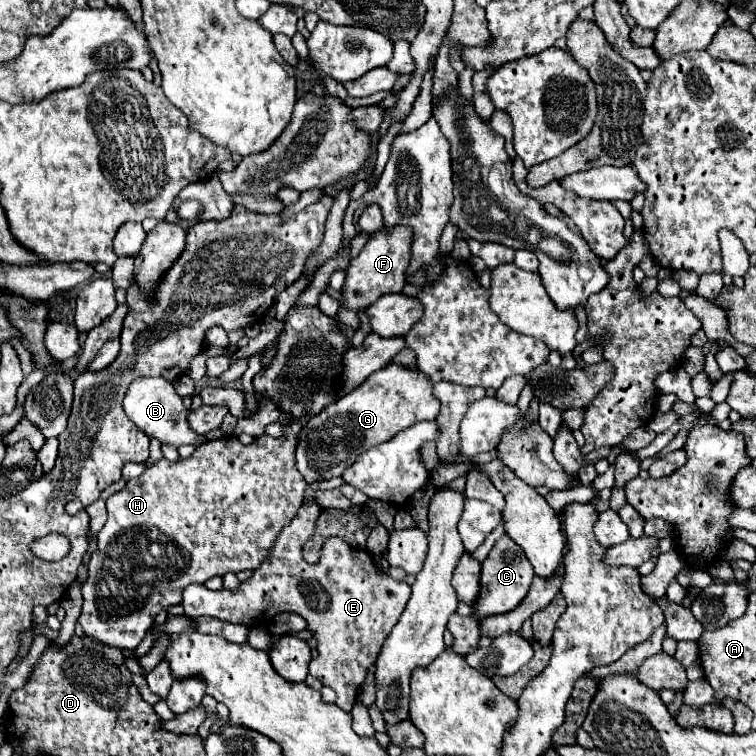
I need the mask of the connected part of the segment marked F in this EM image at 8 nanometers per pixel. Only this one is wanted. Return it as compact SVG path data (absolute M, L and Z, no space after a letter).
M383 227L381 231L369 235L367 245L359 253L359 257L351 261L347 269L347 277L343 285L345 305L353 311L359 311L373 305L385 293L399 293L407 283L405 271L409 267L411 243L413 243L413 231L409 231L409 227Z

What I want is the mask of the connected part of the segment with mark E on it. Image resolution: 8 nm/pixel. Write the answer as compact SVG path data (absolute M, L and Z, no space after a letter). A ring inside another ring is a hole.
M305 501L293 521L281 529L281 535L277 535L277 545L273 545L269 559L265 559L265 563L239 585L237 593L225 589L209 591L205 585L189 585L183 591L181 605L187 617L209 615L247 627L267 627L269 621L283 611L301 615L319 641L319 657L311 661L309 673L319 677L323 685L335 689L335 703L341 709L351 711L367 669L377 661L385 637L409 601L411 587L405 581L395 581L389 575L383 575L367 551L357 551L337 537L323 543L321 559L317 563L307 563L301 557L301 547L313 535L319 513L321 507L317 507L317 503Z

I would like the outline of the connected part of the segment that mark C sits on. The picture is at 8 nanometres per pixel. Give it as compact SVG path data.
M503 535L493 545L487 559L481 563L481 593L479 593L479 601L473 609L475 617L481 619L485 615L505 613L505 611L511 611L513 607L517 607L523 601L523 597L527 595L533 577L535 577L533 567L529 563L529 559L525 557L525 553L521 551L521 547L517 547L517 543L509 535Z

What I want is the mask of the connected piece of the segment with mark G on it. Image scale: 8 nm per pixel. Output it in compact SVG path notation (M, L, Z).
M391 361L305 423L301 429L301 443L297 445L297 469L307 483L337 477L353 465L363 451L389 441L399 431L419 421L435 419L439 409L441 403L437 403L433 395L433 381L425 373Z

